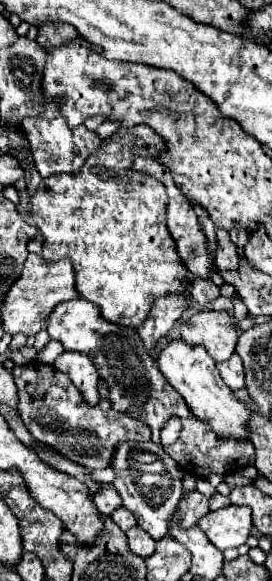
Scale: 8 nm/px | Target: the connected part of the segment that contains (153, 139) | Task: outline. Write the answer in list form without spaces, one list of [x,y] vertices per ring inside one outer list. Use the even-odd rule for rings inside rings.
[[[147,125],[117,131],[101,143],[99,151],[89,155],[79,173],[63,173],[43,179],[29,199],[35,225],[45,235],[43,257],[47,261],[69,257],[75,267],[77,291],[81,297],[93,301],[107,321],[125,327],[139,327],[159,295],[185,291],[183,283],[189,275],[177,257],[173,239],[165,225],[167,193],[163,183],[133,171],[133,159],[139,155],[155,155],[163,149],[161,143],[163,139]]]

